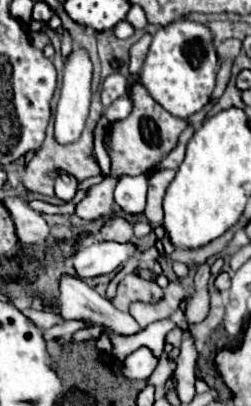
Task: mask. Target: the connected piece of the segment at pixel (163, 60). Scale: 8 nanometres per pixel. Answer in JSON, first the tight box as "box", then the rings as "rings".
{"box":[138,17,218,119],"rings":[[[180,17],[166,27],[160,27],[152,35],[152,43],[138,73],[138,79],[156,103],[160,103],[168,113],[186,119],[210,101],[216,73],[218,57],[212,43],[210,27],[206,23]]]}

